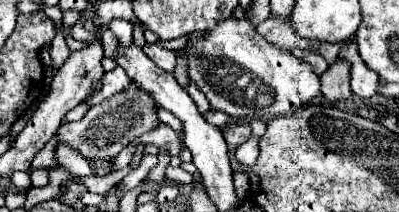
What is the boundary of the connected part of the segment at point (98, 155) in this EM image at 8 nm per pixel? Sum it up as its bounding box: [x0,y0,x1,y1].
[58,81,160,159]

